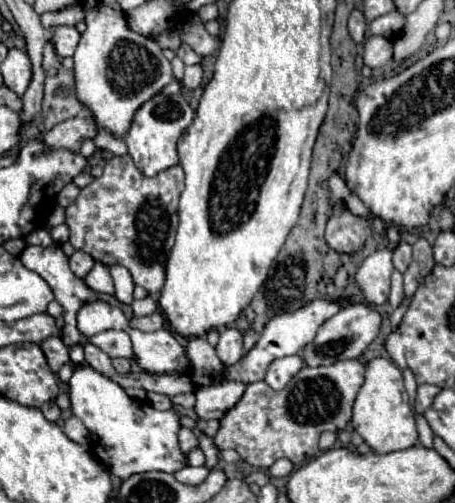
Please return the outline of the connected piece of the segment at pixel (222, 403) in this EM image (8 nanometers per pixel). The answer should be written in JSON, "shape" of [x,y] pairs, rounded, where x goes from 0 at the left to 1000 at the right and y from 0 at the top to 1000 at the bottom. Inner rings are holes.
{"shape":[[[486,759],[481,767],[442,767],[429,787],[429,823],[437,835],[468,835],[490,831],[499,815],[508,815],[538,779],[534,759]]]}

